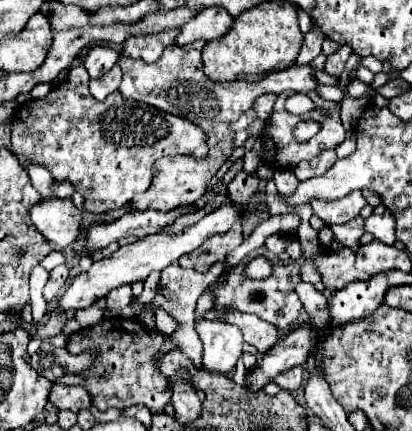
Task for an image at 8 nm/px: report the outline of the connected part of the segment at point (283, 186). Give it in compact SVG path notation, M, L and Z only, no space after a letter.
M275 170L273 172L273 180L275 180L275 186L277 186L277 192L283 194L283 196L293 194L293 190L299 184L299 180L293 178L293 172L291 170Z

